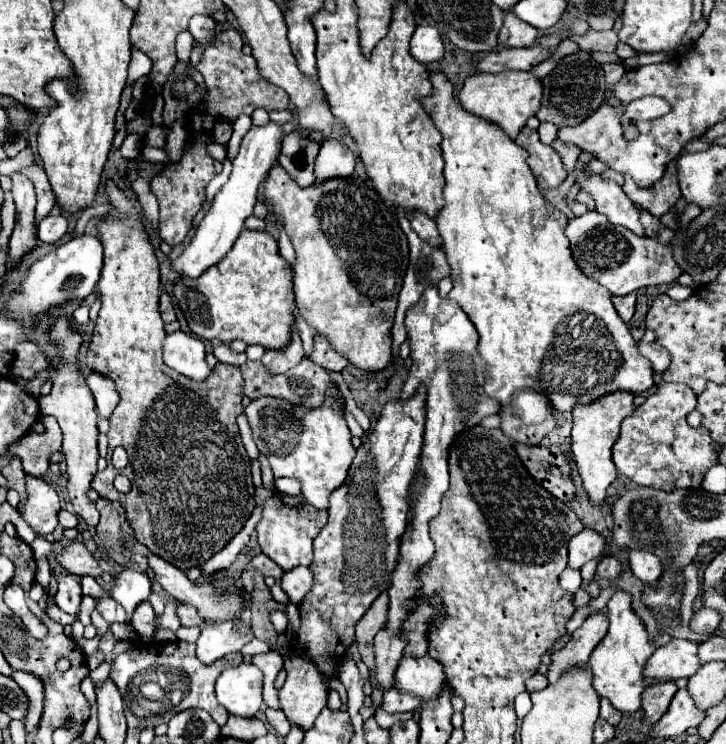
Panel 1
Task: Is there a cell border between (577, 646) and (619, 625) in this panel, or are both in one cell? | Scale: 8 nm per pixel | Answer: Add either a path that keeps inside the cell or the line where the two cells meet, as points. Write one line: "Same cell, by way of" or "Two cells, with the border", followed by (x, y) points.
Two cells, with the border (587, 666), (592, 651), (594, 651), (598, 643), (604, 639), (608, 632), (609, 613), (606, 607)

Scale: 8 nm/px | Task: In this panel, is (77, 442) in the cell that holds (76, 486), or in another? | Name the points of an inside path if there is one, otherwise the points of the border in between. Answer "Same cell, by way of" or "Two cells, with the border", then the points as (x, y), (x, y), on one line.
Same cell, by way of (74, 464)

